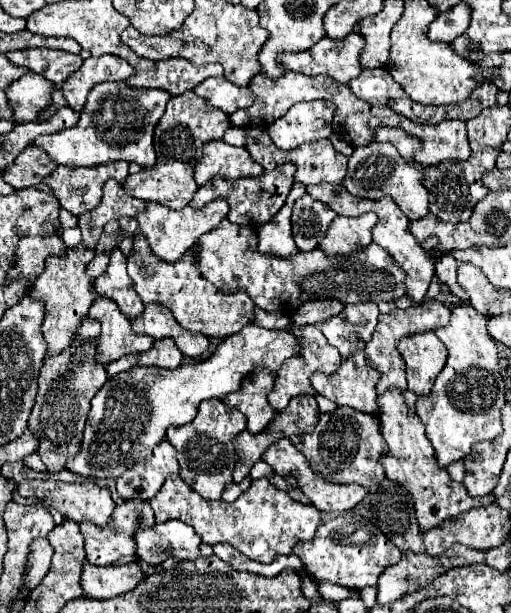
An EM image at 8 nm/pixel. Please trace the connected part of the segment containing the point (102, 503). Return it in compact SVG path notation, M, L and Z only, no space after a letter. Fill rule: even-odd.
M26 480L24 484L20 484L20 494L32 500L42 502L48 508L56 508L66 520L74 520L74 522L82 522L82 520L92 520L96 526L104 528L104 524L108 524L116 504L110 498L110 490L106 486L96 486L94 482L54 482L54 480Z

